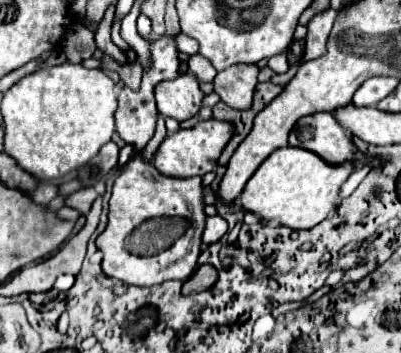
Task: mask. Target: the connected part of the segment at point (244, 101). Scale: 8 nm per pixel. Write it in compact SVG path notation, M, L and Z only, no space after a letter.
M237 64L218 72L213 80L214 91L231 107L249 107L257 85L256 64Z

